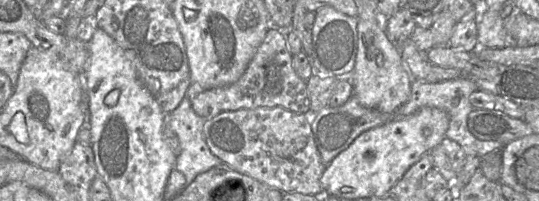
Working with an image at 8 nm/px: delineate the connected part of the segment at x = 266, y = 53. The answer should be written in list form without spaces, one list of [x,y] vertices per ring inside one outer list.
[[[270,28],[246,71],[237,82],[206,90],[191,84],[186,96],[189,97],[195,113],[205,119],[211,119],[224,111],[258,107],[282,107],[296,114],[306,114],[311,109],[307,81],[296,74],[292,60],[293,55],[288,50],[284,34],[277,28]]]

